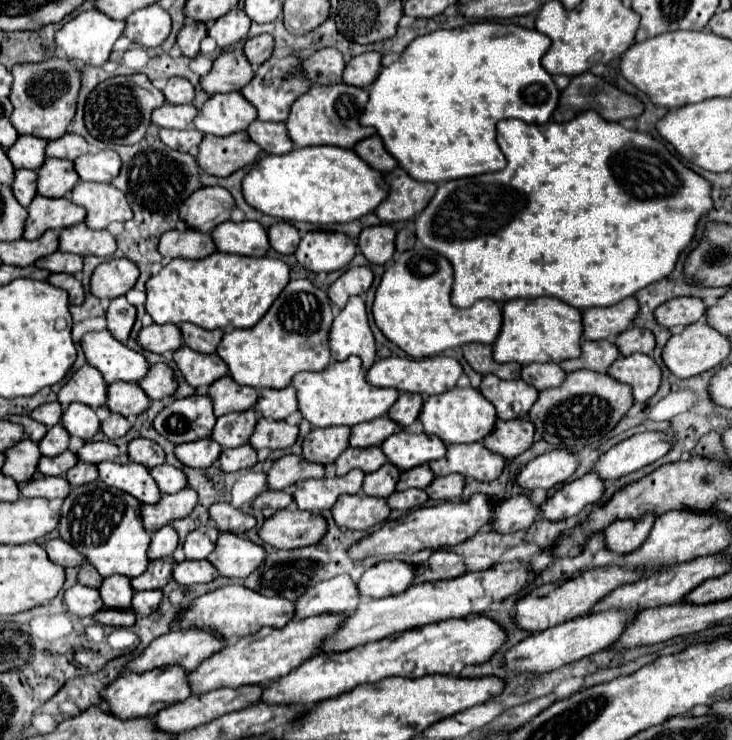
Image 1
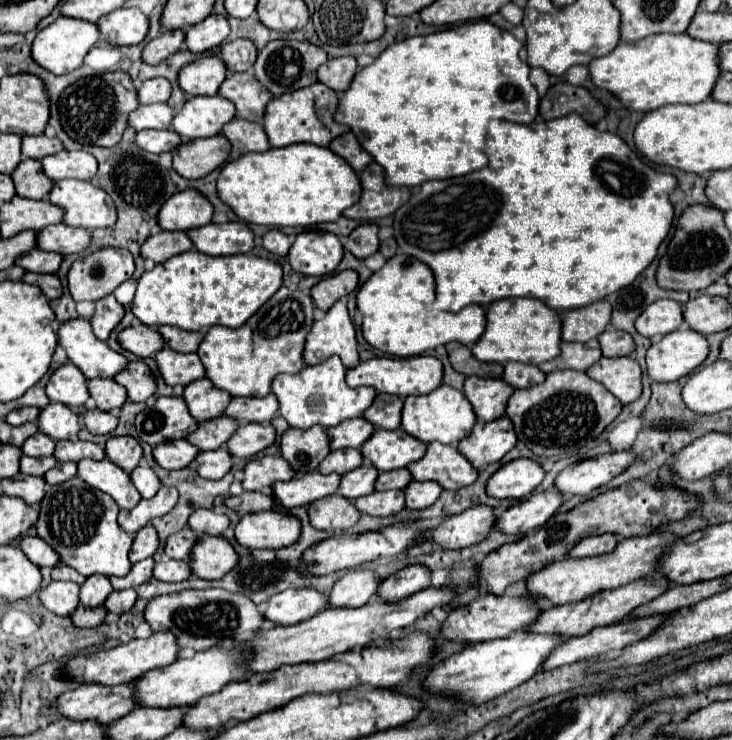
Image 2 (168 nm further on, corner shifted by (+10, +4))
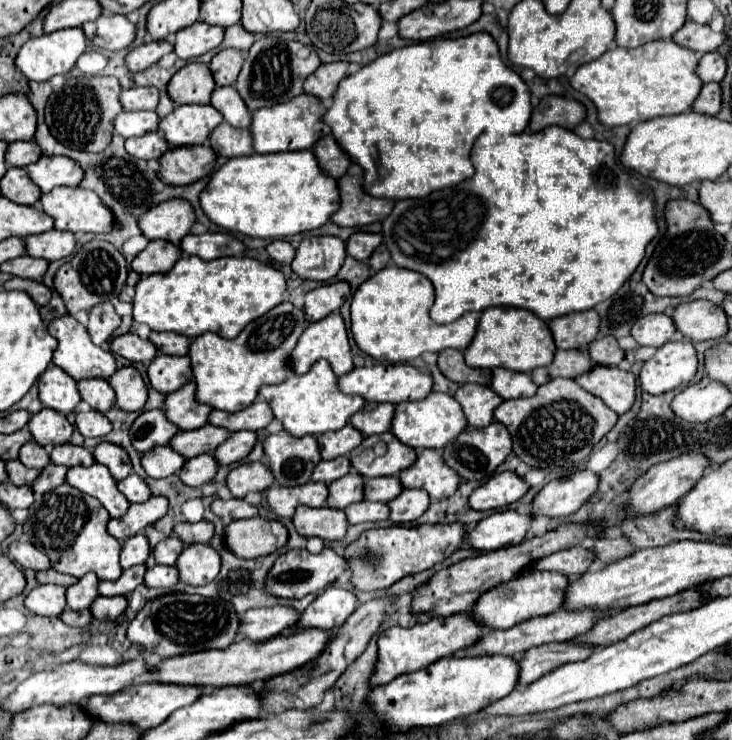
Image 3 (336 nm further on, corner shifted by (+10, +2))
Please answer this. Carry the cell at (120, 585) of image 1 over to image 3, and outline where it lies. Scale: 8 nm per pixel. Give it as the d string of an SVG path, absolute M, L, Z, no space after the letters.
M86 574L76 584L66 588L66 604L72 610L88 608L94 602L96 596L98 596L98 578L96 578L96 574Z

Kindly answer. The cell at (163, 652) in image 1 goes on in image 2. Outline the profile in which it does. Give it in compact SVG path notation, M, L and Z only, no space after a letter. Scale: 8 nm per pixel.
M156 632L150 638L144 638L144 640L136 638L136 640L130 640L128 644L120 644L112 650L100 650L90 656L74 656L64 666L64 674L72 676L80 684L96 682L96 684L116 686L116 684L124 684L124 682L134 682L152 668L162 668L162 666L172 664L178 658L178 652L180 652L180 646L176 644L176 636L172 636L172 632Z

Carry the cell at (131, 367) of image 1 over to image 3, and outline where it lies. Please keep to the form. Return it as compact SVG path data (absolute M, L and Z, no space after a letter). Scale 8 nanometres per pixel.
M70 314L66 316L60 316L60 318L54 318L50 324L48 324L48 332L58 340L58 348L54 352L54 366L62 368L66 374L70 374L74 380L82 380L82 378L110 378L114 372L116 372L116 362L114 362L114 356L106 350L102 350L100 346L96 346L86 328L76 320L72 318Z

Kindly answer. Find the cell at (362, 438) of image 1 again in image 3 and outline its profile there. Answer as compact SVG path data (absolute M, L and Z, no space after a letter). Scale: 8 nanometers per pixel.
M346 424L342 430L324 432L324 434L316 436L316 440L318 440L322 460L334 460L336 456L344 456L350 450L354 450L364 438L354 426Z

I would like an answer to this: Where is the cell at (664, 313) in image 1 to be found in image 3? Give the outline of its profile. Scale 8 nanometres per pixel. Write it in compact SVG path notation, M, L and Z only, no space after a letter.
M648 314L648 316L634 322L630 334L640 346L658 348L658 346L670 342L674 332L676 332L676 326L674 326L670 316L666 316L666 314Z

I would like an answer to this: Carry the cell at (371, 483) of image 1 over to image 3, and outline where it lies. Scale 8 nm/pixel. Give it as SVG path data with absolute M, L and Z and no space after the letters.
M348 472L340 480L332 482L328 486L328 492L330 494L328 494L326 506L328 508L336 508L336 510L344 510L346 506L362 500L364 478L360 474L356 474L356 472Z

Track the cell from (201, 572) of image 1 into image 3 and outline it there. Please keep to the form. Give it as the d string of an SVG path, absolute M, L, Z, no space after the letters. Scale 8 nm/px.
M154 566L146 570L144 584L148 588L170 588L178 582L178 572L174 566Z

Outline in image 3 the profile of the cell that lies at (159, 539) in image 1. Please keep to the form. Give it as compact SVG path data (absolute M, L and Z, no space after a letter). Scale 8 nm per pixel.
M136 534L124 542L122 552L120 552L120 564L122 564L122 568L144 564L148 556L150 556L148 538L144 534Z

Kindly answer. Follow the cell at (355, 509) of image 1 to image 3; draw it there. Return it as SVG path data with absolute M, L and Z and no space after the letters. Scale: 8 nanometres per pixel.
M298 506L292 522L296 526L296 532L310 538L318 536L324 542L334 542L342 540L348 528L346 516L340 510L332 510L328 506L324 508L308 508L308 506Z

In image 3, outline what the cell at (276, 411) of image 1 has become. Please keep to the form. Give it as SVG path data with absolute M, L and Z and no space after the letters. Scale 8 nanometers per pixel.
M254 402L248 408L228 414L222 410L212 410L208 416L208 424L226 428L228 432L238 432L238 430L262 430L272 422L272 410L266 402Z

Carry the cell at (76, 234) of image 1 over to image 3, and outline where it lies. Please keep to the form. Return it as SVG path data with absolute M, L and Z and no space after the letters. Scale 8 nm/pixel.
M48 230L26 238L26 254L32 258L44 258L48 262L70 256L74 248L76 248L76 238L72 232Z

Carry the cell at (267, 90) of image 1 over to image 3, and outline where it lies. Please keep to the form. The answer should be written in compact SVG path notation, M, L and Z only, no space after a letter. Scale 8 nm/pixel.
M222 86L214 88L212 92L212 102L210 102L222 116L224 120L234 126L234 128L248 128L252 122L250 110L244 106L244 100L240 94L234 90L234 86Z

